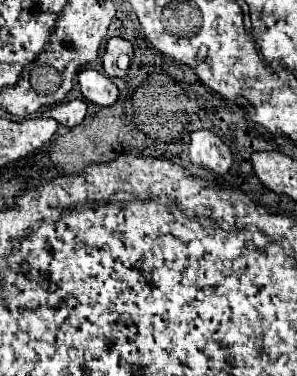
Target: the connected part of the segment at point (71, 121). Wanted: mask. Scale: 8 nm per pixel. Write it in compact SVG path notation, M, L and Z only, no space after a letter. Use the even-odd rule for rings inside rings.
M71 100L71 102L55 104L55 106L47 108L43 114L47 118L55 118L59 124L71 128L71 126L77 126L83 122L85 112L87 112L87 104L83 100Z

